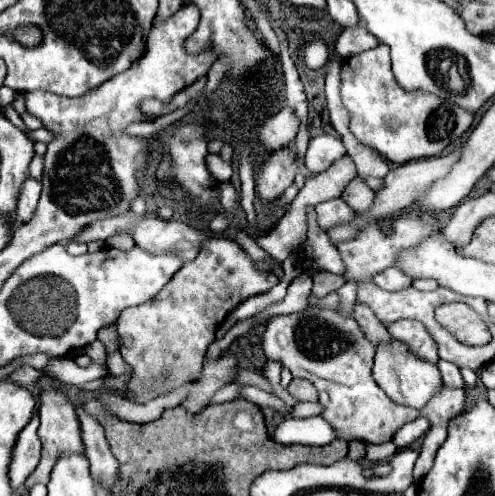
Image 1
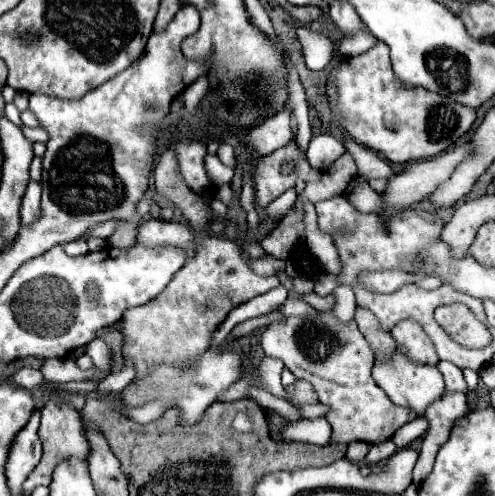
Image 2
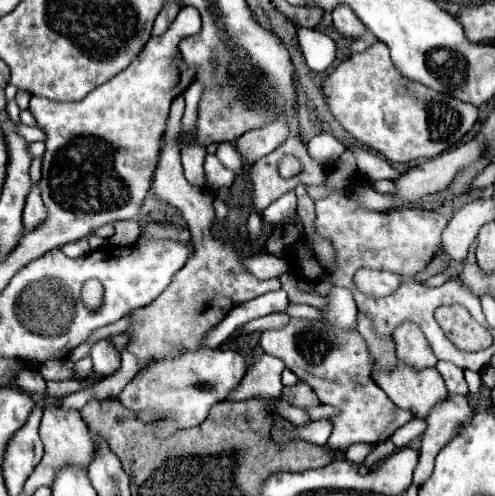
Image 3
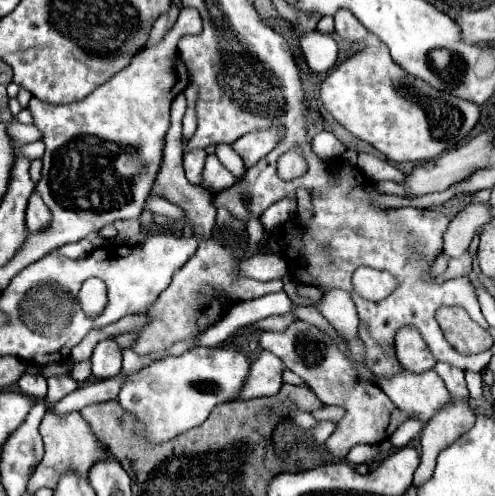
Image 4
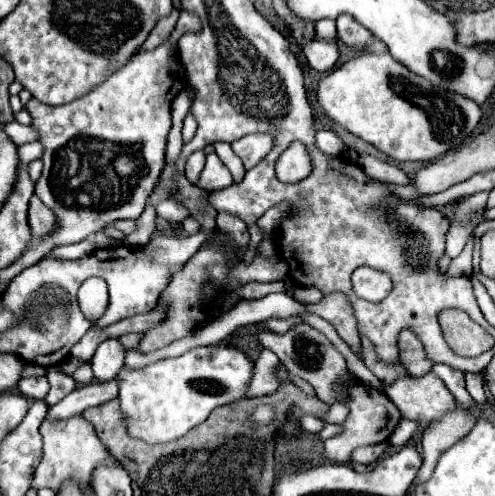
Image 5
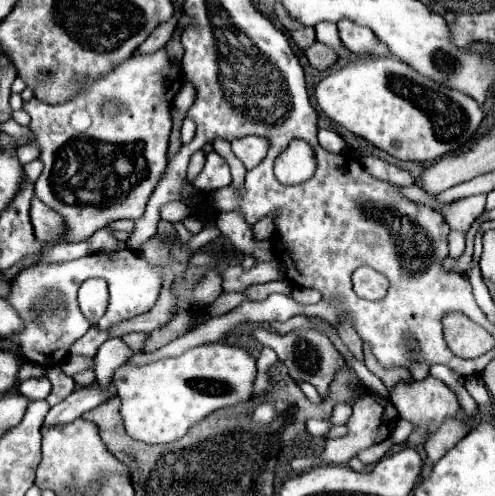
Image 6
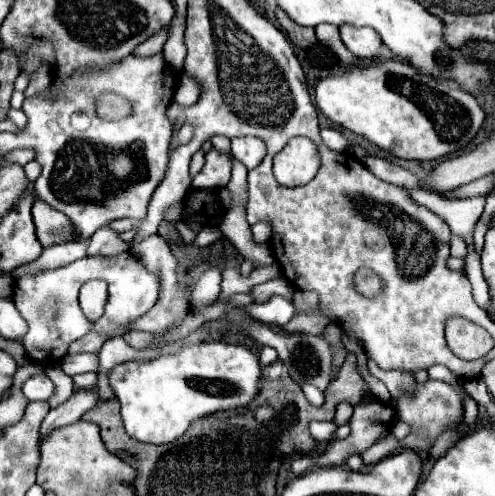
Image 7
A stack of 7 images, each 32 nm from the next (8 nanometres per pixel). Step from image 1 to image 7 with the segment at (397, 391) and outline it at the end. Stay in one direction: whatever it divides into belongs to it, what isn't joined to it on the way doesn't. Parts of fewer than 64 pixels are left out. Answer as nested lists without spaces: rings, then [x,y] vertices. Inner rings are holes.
[[[426,380],[424,384],[416,384],[414,390],[410,392],[400,392],[400,396],[392,398],[396,404],[398,414],[402,414],[402,420],[408,422],[412,426],[412,432],[404,438],[404,440],[396,440],[392,434],[388,434],[386,438],[378,440],[376,444],[372,444],[372,448],[364,450],[360,456],[364,460],[364,464],[376,464],[378,460],[382,460],[384,456],[388,456],[390,452],[394,452],[396,448],[412,448],[412,450],[426,450],[430,446],[430,442],[448,426],[448,424],[458,424],[462,420],[462,392],[446,382],[440,380]]]

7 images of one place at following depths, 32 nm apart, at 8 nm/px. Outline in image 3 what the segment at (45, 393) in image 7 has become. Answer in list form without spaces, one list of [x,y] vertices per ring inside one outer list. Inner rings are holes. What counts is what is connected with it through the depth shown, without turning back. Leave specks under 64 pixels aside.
[[[22,368],[16,378],[14,378],[14,384],[30,394],[44,394],[46,392],[46,380],[42,378],[42,374],[38,370],[32,370],[32,368]]]

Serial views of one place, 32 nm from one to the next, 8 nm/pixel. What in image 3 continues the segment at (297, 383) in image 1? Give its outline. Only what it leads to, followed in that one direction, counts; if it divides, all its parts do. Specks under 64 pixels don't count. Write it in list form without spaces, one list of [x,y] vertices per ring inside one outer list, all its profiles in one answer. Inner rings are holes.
[[[298,382],[294,386],[286,386],[284,394],[282,394],[282,400],[286,400],[292,406],[298,406],[298,408],[308,408],[308,406],[320,404],[316,394],[314,394],[314,390],[306,382]]]

